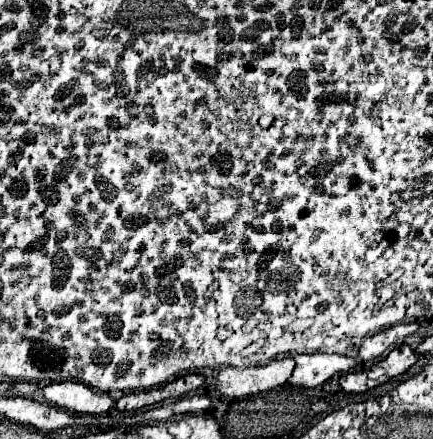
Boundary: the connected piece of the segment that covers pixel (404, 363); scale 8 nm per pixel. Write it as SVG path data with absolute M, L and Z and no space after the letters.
M401 344L399 348L395 348L378 365L386 370L384 380L389 380L397 377L397 374L402 374L407 371L415 362L417 362L416 353L407 344Z

